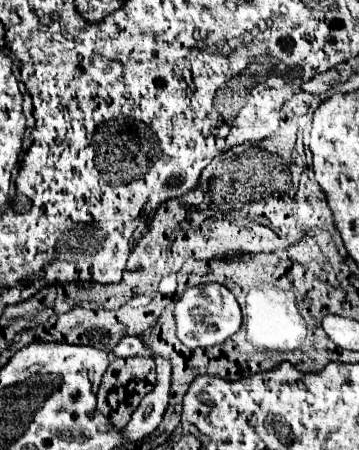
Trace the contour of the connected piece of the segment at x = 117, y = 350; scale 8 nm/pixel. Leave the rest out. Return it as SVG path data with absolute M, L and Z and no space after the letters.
M122 336L120 342L114 346L112 354L116 356L136 356L140 354L144 348L142 348L142 342L138 336Z

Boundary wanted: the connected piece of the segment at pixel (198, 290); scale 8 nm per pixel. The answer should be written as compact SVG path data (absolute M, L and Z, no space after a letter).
M198 284L188 288L178 300L174 308L176 332L184 346L190 348L206 348L222 344L228 336L238 332L242 324L240 310L234 310L234 294L222 284Z

